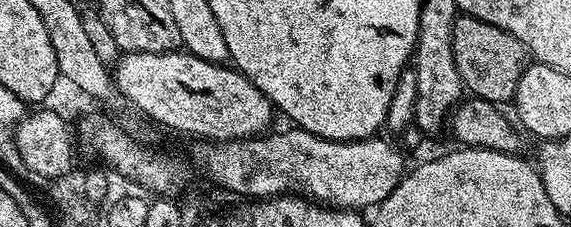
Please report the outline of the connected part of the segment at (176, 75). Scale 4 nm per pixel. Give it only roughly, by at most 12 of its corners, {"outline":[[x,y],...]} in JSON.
{"outline":[[186,50],[120,55],[149,119],[203,142],[249,140],[273,105],[238,68]]}

